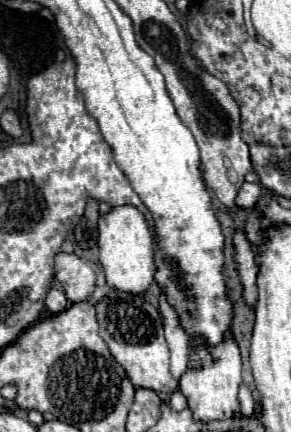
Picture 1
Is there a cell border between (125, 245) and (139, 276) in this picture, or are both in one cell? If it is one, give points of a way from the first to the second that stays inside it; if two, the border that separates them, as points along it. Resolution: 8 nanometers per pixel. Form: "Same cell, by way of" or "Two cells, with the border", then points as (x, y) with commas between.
Same cell, by way of (134, 261)

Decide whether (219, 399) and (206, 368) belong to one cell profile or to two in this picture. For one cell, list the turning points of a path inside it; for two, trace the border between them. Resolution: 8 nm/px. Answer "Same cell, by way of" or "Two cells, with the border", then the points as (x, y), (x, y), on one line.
Same cell, by way of (209, 386)

